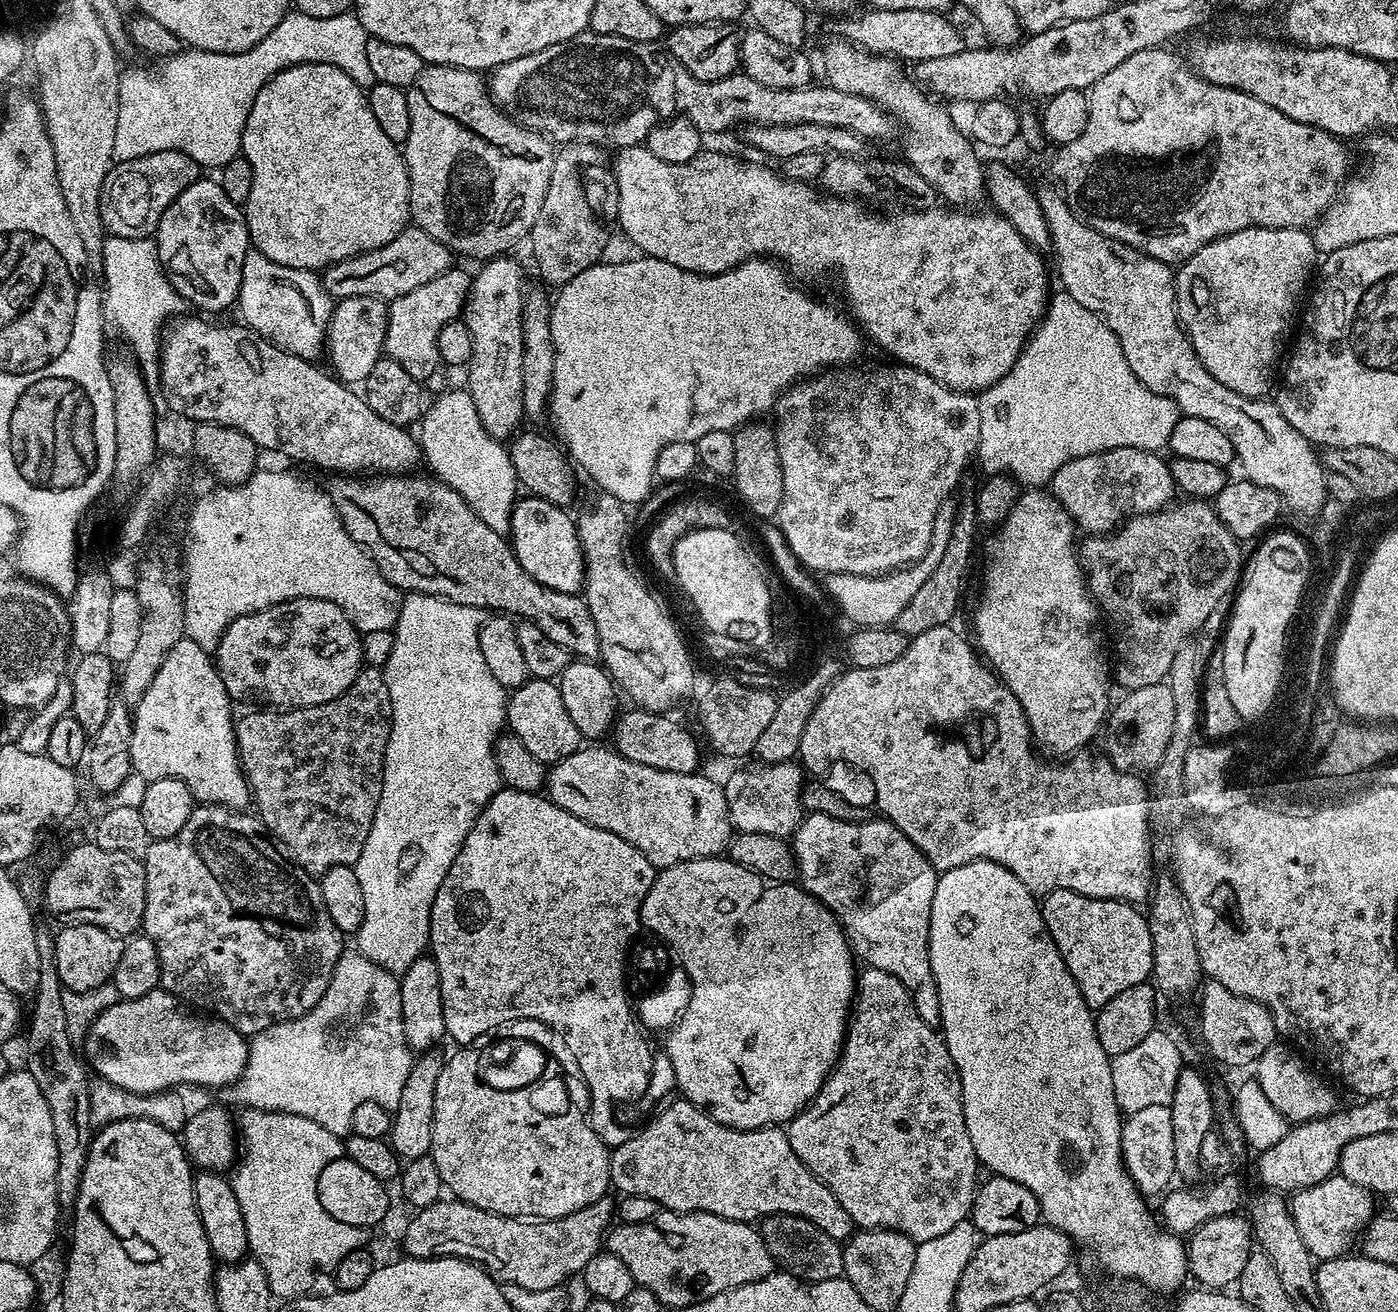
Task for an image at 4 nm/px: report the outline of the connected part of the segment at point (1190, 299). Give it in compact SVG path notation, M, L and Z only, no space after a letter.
M1251 227L1202 246L1202 250L1175 269L1176 315L1184 325L1202 366L1206 366L1222 386L1230 386L1230 390L1243 396L1264 398L1269 395L1268 387L1275 376L1277 379L1282 353L1294 332L1292 323L1297 323L1302 308L1300 299L1305 299L1317 264L1315 239L1305 229Z

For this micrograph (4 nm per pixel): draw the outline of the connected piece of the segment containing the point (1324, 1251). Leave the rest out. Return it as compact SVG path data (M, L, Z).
M1339 1174L1318 1182L1318 1186L1301 1188L1300 1191L1291 1193L1292 1217L1298 1226L1298 1234L1302 1234L1302 1242L1306 1242L1312 1257L1323 1262L1345 1255L1351 1249L1348 1247L1357 1243L1358 1237L1372 1220L1372 1200L1373 1193L1367 1188L1358 1186Z

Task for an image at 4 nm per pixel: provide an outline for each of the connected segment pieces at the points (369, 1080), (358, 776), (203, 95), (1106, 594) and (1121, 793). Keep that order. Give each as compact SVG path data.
M348 950L338 958L338 966L334 966L334 974L330 978L330 984L326 986L326 992L322 994L322 998L309 1012L293 1020L278 1022L274 1026L262 1030L257 1036L251 1037L244 1073L240 1075L235 1084L231 1085L230 1093L232 1092L234 1099L241 1100L241 1105L244 1108L302 1114L302 1118L310 1118L310 1122L318 1122L318 1126L326 1126L326 1130L330 1130L330 1134L344 1138L353 1131L354 1110L362 1102L376 1102L379 1106L389 1110L396 1109L398 1101L402 1098L402 1090L406 1087L406 1078L410 1078L413 1063L414 1052L409 1047L406 1030L403 1029L402 994L400 993L400 981L397 973L382 970L382 966L370 962L370 958L366 958L359 950Z
M361 667L354 682L338 698L325 704L309 708L289 708L287 710L264 710L268 712L248 712L235 721L236 753L240 755L240 767L244 769L244 777L248 779L250 800L254 805L255 815L272 831L273 837L290 853L293 860L302 866L313 878L326 874L326 870L334 870L334 866L354 866L358 858L362 858L362 846L366 846L366 834L370 834L370 826L374 822L374 814L378 810L378 798L382 798L382 770L386 742L390 738L392 725L392 707L390 706L390 690L386 690L383 671L379 667Z
M289 10L282 22L278 22L278 26L274 26L274 30L270 30L270 34L262 38L262 42L250 46L250 50L245 52L207 52L201 48L194 48L181 50L175 56L167 57L157 72L152 68L125 67L120 73L118 130L114 134L114 157L117 161L133 160L162 150L178 150L185 152L201 169L219 170L226 162L241 155L242 130L246 126L250 106L254 106L258 90L262 90L262 86L266 86L266 82L270 82L274 74L290 66L322 62L338 66L342 74L350 74L350 78L354 78L354 82L360 88L371 88L376 79L366 59L368 38L368 31L352 12L343 12L334 18L310 18L310 14Z
M1191 498L1181 499L1173 502L1167 508L1142 514L1141 516L1130 516L1119 528L1105 532L1103 534L1092 534L1087 537L1088 541L1079 545L1078 551L1086 573L1088 581L1088 591L1093 600L1096 601L1099 611L1108 615L1108 620L1112 623L1112 628L1116 631L1116 664L1114 660L1114 680L1121 684L1121 689L1131 690L1142 686L1154 686L1155 684L1165 683L1168 679L1170 662L1174 662L1174 654L1186 643L1191 632L1196 632L1212 616L1216 604L1220 604L1224 599L1227 601L1233 595L1234 589L1239 585L1242 575L1242 556L1240 560L1241 541L1237 540L1230 530L1218 518L1215 507L1207 500L1194 500Z
M946 623L911 637L908 648L902 656L889 665L873 668L852 666L833 681L817 702L802 734L798 756L803 767L811 770L815 764L828 766L835 760L844 760L870 774L874 786L877 787L875 807L880 808L879 815L890 821L898 830L902 830L902 834L906 834L906 838L914 842L914 846L930 861L937 873L973 864L975 860L989 860L1013 872L1018 882L1022 882L1022 886L1026 886L1026 890L1030 890L1037 898L1048 896L1054 890L1072 890L1092 899L1147 901L1154 887L1154 871L1152 872L1154 832L1149 821L1149 785L1144 780L1140 781L1135 771L1121 770L1108 759L1107 755L1095 756L1094 753L1088 752L1089 750L1080 750L1069 755L1065 759L1068 760L1065 764L1047 764L1046 761L1039 760L1036 757L1037 749L1034 747L1034 737L1028 726L1028 718L1024 715L1018 698L1014 698L1007 684L986 667L973 641L969 637L968 641L958 629L952 627L951 623Z

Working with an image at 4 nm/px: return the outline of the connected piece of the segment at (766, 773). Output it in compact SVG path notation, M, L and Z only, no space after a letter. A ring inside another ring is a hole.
M796 762L754 764L753 768L740 768L730 773L728 781L722 784L733 829L736 832L791 837L806 815L802 799L806 788L805 769Z

